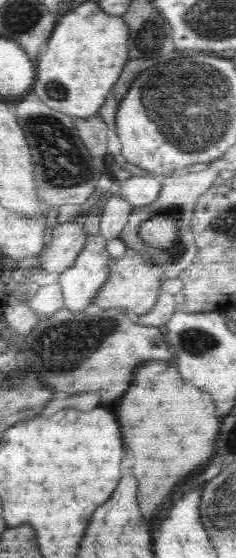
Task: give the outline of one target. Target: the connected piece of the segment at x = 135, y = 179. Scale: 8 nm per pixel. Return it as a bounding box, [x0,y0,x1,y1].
[116,175,162,209]

